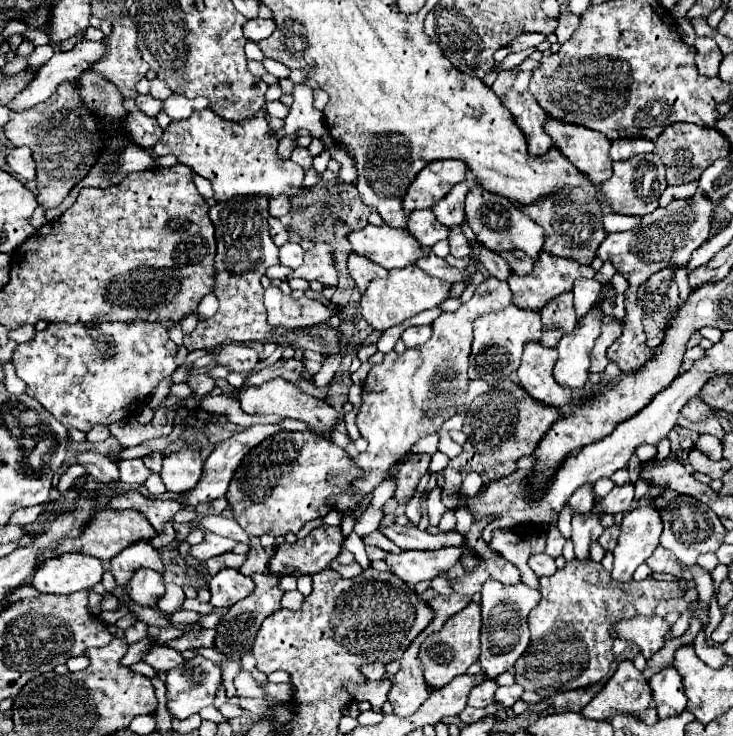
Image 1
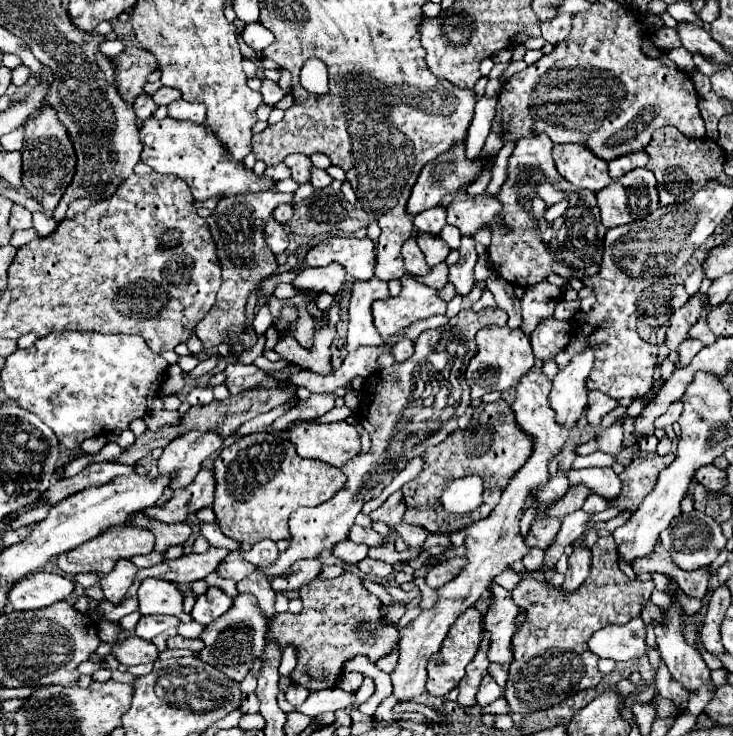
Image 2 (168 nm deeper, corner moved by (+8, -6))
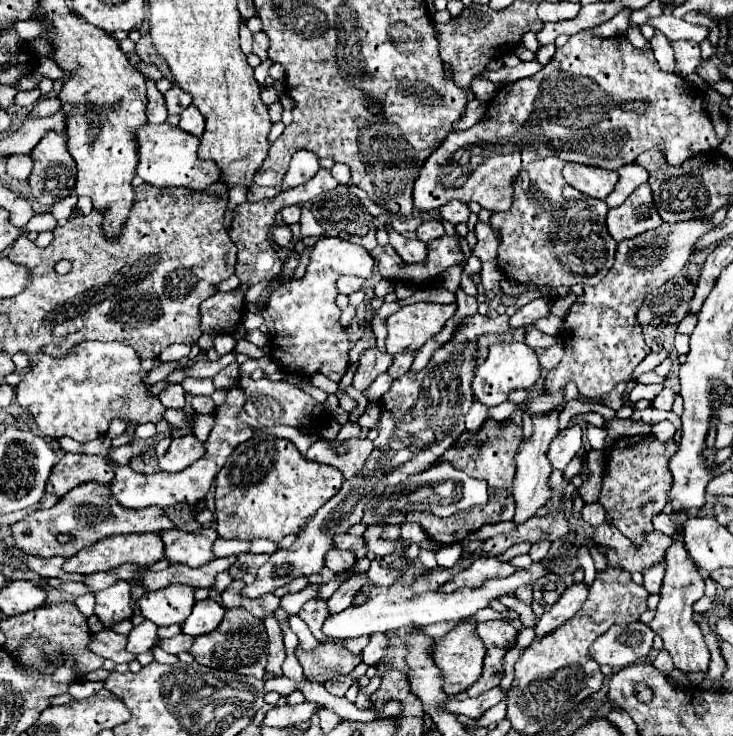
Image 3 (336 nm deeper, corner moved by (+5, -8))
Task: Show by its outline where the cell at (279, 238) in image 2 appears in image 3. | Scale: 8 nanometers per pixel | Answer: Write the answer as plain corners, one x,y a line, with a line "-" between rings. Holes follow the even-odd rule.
287,224
277,226
277,228
273,230
273,240
275,240
279,246
289,246
291,240
293,240
293,234
291,234
289,226
287,226

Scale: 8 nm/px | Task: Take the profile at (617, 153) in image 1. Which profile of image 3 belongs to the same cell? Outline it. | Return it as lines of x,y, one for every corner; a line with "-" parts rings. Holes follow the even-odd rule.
631,162
631,164
623,166
617,174
619,174
619,182
615,184
613,194
607,196
607,200
605,200
609,206
621,206
621,204
627,200
627,196
629,196
639,184
647,182
647,178
649,178
647,170
645,170
643,166
639,166
637,162

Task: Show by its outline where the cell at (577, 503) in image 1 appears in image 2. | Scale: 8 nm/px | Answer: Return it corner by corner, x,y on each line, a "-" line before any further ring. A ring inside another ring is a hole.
534,520
528,534
524,536
524,544
528,544
530,548
548,548
552,544
552,540
556,538
556,532
560,530
560,520

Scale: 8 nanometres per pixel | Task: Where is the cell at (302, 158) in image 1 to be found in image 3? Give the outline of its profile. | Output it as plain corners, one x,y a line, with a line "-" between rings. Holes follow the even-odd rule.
301,150
301,152
293,154
289,170
283,178
283,184
287,188
295,188
295,186
311,180
317,174
317,170
319,170
319,160
315,158
315,154
307,152
307,150

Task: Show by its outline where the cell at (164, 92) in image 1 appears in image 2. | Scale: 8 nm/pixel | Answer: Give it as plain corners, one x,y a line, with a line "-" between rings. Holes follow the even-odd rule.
160,88
156,94
152,94
152,100
158,104
158,106
168,106
172,100
178,100
182,98
180,90
174,90
174,88

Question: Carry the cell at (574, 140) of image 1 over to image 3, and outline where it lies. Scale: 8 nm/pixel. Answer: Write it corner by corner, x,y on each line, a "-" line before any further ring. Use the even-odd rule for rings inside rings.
565,164
563,176
573,188
599,200
605,200
613,192
613,186
617,182
617,172
583,164

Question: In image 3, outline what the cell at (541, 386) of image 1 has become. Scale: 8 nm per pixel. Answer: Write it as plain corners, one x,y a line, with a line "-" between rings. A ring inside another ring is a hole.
555,409
549,412
537,412
533,416
533,434
525,438
519,446
519,451
515,456
516,473
515,480
513,480
513,492
511,492
515,500
515,516
513,516
515,524
523,524
527,518
531,518
535,510
545,506
553,494
549,488
549,476
551,476
553,466
545,456
547,456
551,440
559,432
559,415
560,413

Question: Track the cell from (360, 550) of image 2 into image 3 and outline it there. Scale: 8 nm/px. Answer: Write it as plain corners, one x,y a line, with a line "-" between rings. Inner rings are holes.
333,548
333,550
327,552
327,562
325,562
325,566
327,566
329,570
333,570
333,572
343,572
343,570
351,568
351,566
355,564
355,560
357,560
357,558
355,558
355,552

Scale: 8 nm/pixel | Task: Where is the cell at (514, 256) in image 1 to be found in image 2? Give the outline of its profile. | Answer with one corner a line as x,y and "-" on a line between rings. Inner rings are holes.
532,136
532,138
524,138
518,140
514,152
510,154
508,160
508,180
502,186
502,192
498,196
502,210
500,210
500,218
502,224
498,224
492,234
500,234
506,238
492,238
492,244
488,248
488,256
492,262
492,268
510,284
520,284
522,288
532,286
544,278
548,278
550,274
558,274
564,280
570,278
584,278
584,276
592,276
600,270
600,260
602,260
602,252
604,252
604,234
606,228
600,222
600,212
596,208
596,196
594,192
582,190
582,188
570,188
570,184
558,174
554,160
552,160
552,140
548,140
548,136
-
544,182
550,182
556,188
562,190
572,190
572,192
564,192
564,200
556,202
554,206
548,206
544,202
544,206
538,206
538,194
536,188

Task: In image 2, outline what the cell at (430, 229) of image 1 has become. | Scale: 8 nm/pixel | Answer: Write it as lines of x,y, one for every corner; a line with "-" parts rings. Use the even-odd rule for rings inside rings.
420,234
418,236
418,244
420,244
420,248
422,248
424,256
426,256
426,262
430,266
436,266
436,264
444,262
446,256
448,256
448,252
450,252
450,246
444,240
434,238
430,234

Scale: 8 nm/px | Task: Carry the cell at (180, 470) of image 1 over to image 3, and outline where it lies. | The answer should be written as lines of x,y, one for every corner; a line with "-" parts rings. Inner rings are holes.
193,434
177,436
177,438
173,438
167,454
159,458
159,466
165,472
179,472
179,470
191,466
203,454
205,454
205,446

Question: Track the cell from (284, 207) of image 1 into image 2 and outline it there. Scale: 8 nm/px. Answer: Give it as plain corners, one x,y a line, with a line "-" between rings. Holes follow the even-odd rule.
280,204
280,206
276,206
276,210
274,210
274,220
280,222
280,224
286,224
286,222
292,218
292,212
294,212
292,204

